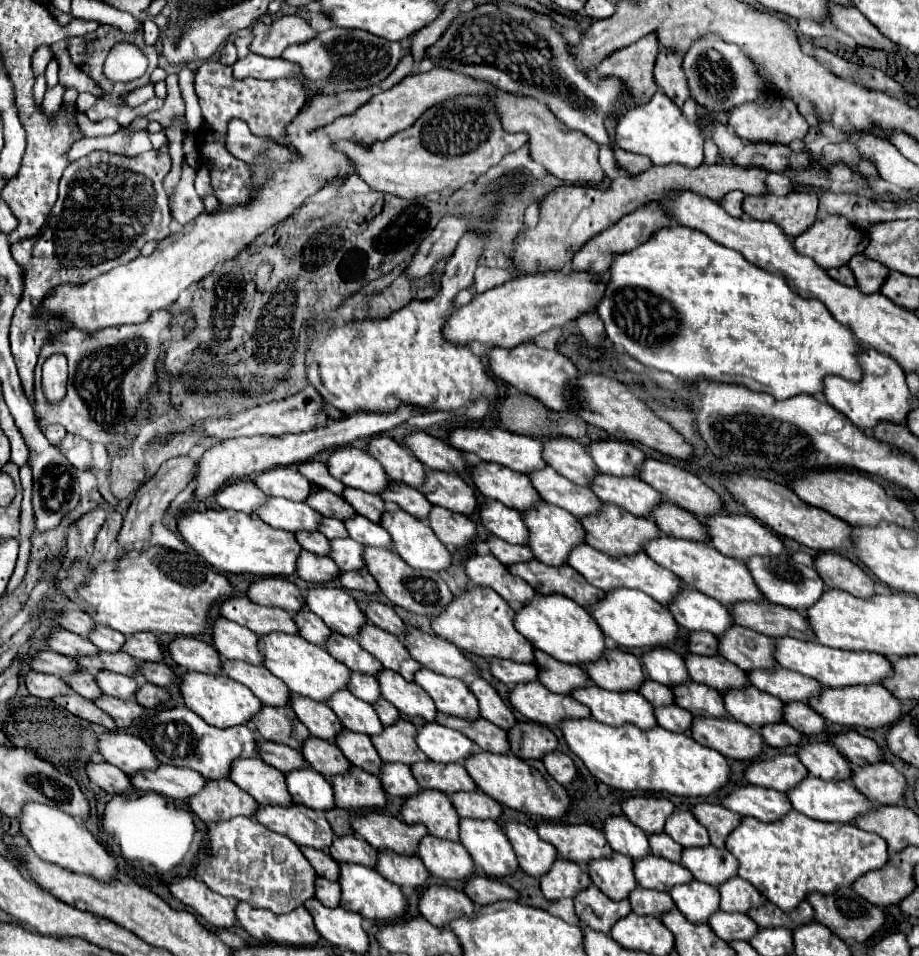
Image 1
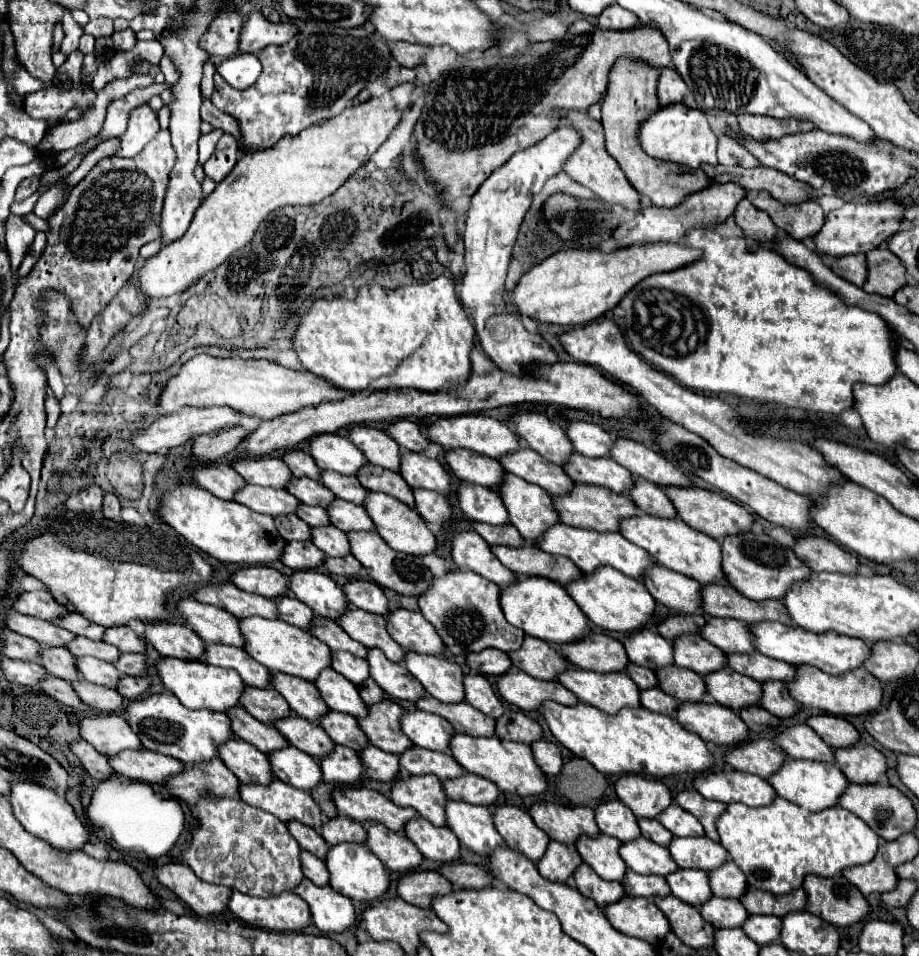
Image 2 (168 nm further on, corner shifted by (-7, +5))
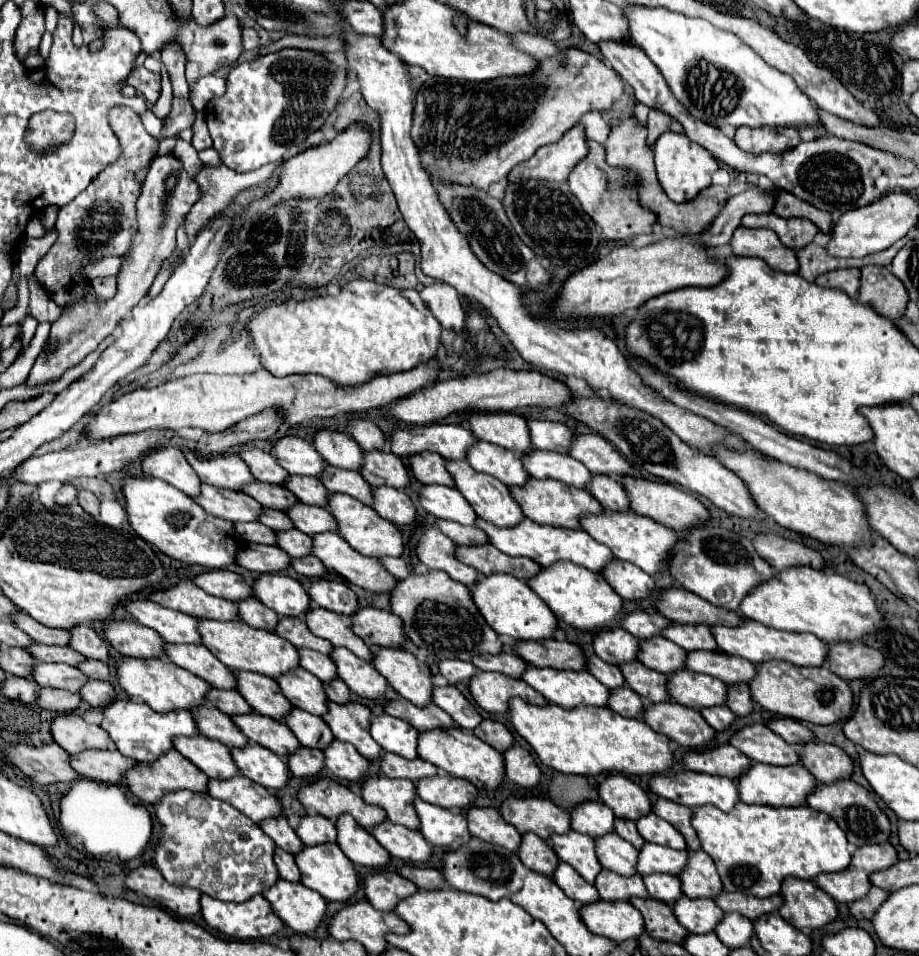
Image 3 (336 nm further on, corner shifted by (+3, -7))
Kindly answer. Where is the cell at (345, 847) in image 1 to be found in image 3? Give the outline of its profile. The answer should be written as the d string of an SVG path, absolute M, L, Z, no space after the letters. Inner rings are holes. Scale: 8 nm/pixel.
M305 815L297 829L297 835L307 847L321 845L321 843L335 843L337 841L337 827L331 819L321 815Z

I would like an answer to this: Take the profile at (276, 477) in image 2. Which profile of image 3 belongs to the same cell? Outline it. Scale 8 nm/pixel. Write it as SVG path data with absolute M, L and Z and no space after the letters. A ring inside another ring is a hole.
M183 449L183 453L193 465L193 469L197 469L201 481L207 485L223 487L229 491L241 491L245 485L255 481L249 465L235 453L217 457L199 457L189 449Z

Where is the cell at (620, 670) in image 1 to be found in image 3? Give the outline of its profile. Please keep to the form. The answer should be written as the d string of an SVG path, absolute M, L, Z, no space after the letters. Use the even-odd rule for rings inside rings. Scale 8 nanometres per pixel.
M549 639L541 641L541 645L533 645L533 641L521 641L515 647L515 653L535 667L587 671L587 655L577 643Z

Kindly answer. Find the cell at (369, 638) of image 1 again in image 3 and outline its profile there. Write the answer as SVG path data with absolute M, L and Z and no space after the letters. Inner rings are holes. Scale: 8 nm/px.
M317 607L317 609L311 609L305 615L305 623L313 631L313 635L331 641L335 647L349 649L349 651L353 651L357 657L361 657L365 661L373 661L371 647L365 645L365 641L361 641L361 637L357 637L353 633L351 617L337 615L333 611Z

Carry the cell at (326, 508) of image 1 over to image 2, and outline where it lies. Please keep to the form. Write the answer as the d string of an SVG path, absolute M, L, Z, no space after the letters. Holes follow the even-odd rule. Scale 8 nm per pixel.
M291 479L291 487L287 487L287 491L293 493L293 497L299 497L305 505L327 507L335 499L335 495L315 479Z

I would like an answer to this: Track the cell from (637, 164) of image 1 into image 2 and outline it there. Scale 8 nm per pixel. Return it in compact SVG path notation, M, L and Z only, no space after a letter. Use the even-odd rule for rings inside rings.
M621 59L611 75L609 75L609 89L603 99L603 127L605 127L605 145L609 155L619 163L623 173L627 175L629 183L645 197L653 201L653 205L659 207L675 207L683 197L689 197L695 191L701 191L703 187L707 189L713 181L701 171L689 171L681 169L673 163L667 161L657 161L655 157L649 157L643 153L643 147L639 145L637 131L639 131L639 121L645 121L655 109L659 109L657 103L657 79L659 71L655 67L643 65L641 61L627 61Z

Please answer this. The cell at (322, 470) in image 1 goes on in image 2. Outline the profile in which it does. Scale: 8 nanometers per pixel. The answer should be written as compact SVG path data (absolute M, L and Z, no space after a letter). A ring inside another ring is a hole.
M287 451L283 455L283 461L289 465L293 477L309 477L309 479L319 479L319 467L311 459L309 453L303 451Z

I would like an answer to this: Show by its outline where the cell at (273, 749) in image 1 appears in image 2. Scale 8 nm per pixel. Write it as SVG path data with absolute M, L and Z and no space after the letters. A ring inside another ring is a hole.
M241 705L227 709L227 717L231 717L231 731L235 733L235 737L255 745L263 753L271 753L275 749L283 749L289 745L273 725L257 721Z

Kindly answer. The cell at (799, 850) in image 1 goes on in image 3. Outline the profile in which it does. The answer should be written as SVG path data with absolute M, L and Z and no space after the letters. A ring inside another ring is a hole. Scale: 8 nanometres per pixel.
M737 803L733 811L723 813L713 809L711 805L705 809L693 809L693 827L699 835L701 849L711 855L725 885L725 891L739 891L753 897L771 897L781 891L781 883L785 877L799 877L813 881L813 877L821 873L837 873L849 867L851 863L851 845L841 831L841 827L825 813L811 809L773 809L761 805Z

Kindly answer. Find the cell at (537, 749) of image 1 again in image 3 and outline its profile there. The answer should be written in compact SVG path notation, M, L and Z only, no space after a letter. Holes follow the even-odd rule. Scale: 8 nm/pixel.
M485 719L481 725L477 725L473 729L473 733L485 741L487 745L491 745L493 749L505 753L505 749L509 749L515 739L513 739L513 733L503 725L503 723L497 723L497 721L491 721L491 719Z

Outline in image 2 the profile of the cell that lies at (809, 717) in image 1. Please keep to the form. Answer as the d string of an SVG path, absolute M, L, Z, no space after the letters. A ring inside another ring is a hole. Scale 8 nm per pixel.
M765 681L765 683L761 683L761 687L763 687L763 695L759 699L759 705L763 709L767 709L771 715L791 717L797 713L799 705L795 701L791 701L789 691L785 689L785 683Z

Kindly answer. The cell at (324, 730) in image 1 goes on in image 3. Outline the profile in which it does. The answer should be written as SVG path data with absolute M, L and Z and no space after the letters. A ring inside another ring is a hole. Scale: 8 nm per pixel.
M237 673L235 677L239 681L237 691L243 693L243 697L253 705L253 709L261 715L267 715L271 719L285 719L291 709L295 709L287 697L283 697L277 681L259 675L259 673Z

